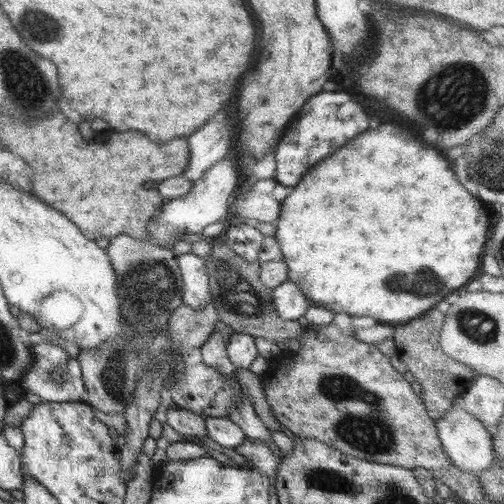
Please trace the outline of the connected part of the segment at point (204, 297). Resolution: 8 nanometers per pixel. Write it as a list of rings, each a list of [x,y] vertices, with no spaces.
[[[191,252],[179,255],[177,263],[182,276],[183,291],[181,297],[183,304],[196,310],[204,308],[213,297],[209,288],[205,260]]]

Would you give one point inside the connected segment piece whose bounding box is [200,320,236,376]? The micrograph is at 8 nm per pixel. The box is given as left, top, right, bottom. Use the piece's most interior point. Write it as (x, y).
(214, 351)

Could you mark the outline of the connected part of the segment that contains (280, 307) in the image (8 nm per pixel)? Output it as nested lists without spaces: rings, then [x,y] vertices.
[[[288,279],[274,288],[272,294],[277,313],[283,319],[298,319],[304,316],[308,307],[312,305],[302,290]]]

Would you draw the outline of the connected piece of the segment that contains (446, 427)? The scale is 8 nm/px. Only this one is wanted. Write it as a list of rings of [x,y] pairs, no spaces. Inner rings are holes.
[[[453,406],[444,416],[436,420],[435,426],[442,448],[456,468],[478,477],[483,470],[490,468],[491,463],[497,457],[493,449],[492,434],[478,419],[461,408]]]

